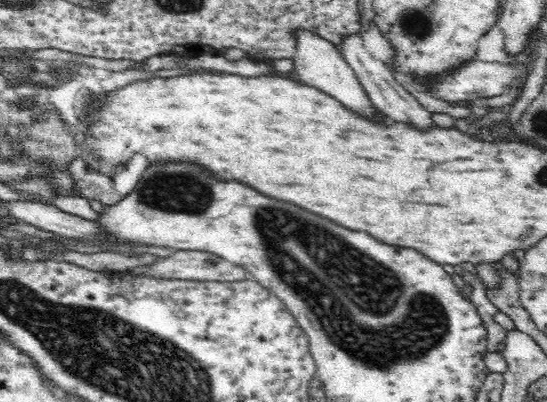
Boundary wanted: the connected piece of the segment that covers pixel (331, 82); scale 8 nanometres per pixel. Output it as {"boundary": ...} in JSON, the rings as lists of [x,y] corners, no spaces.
{"boundary":[[[294,28],[291,30],[291,38],[294,38],[294,49],[296,53],[294,64],[296,70],[292,74],[283,74],[282,78],[296,78],[296,82],[300,80],[302,84],[314,86],[330,96],[334,96],[338,102],[342,102],[346,108],[364,114],[364,116],[374,116],[376,110],[372,112],[372,102],[367,96],[367,92],[362,87],[362,84],[356,78],[356,73],[348,66],[348,61],[342,56],[338,47],[334,46],[325,37],[316,36],[313,32],[308,32],[305,28]]]}

